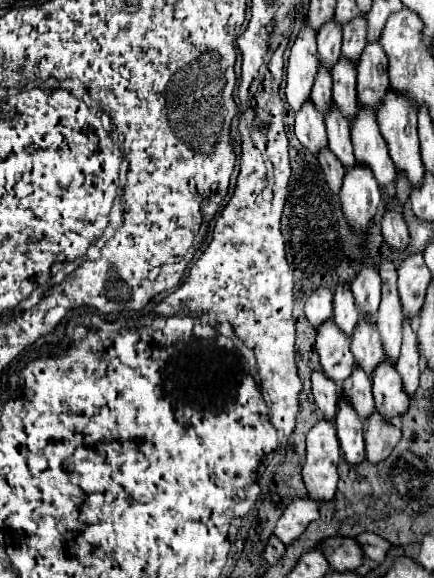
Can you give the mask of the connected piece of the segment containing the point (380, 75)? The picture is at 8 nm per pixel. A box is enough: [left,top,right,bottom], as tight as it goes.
[358,40,388,108]

